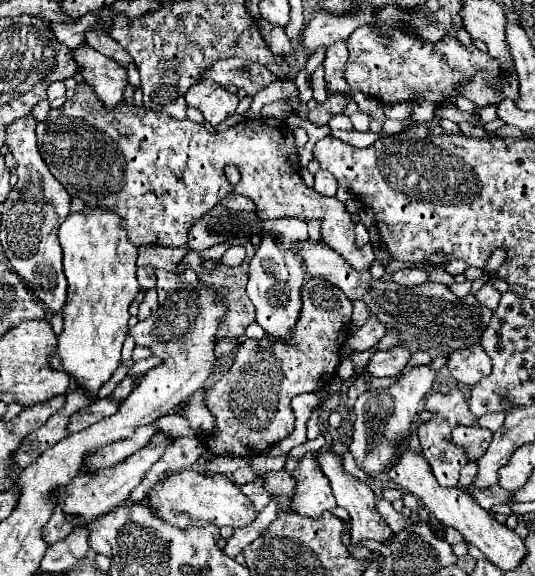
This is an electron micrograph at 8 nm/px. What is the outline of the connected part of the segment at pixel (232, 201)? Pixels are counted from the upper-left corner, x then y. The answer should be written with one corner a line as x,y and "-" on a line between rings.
235,192
227,194
227,198
221,200
221,204
223,204
225,208
229,208
229,210
243,210
243,212
253,212
253,210
255,210
253,200
245,198
245,196
239,196
239,194
235,194

